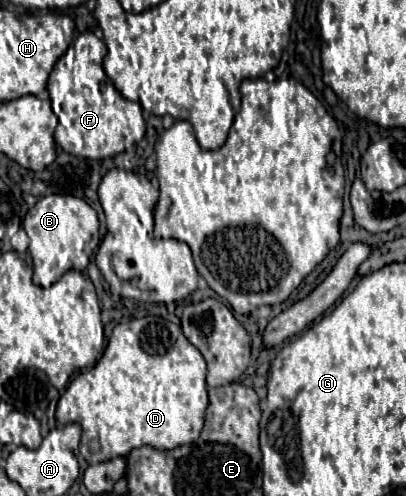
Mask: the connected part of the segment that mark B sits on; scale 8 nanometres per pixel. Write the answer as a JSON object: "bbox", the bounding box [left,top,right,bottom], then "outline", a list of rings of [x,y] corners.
{"bbox":[23,194,99,288],"outline":[[[51,194],[41,198],[25,216],[23,230],[29,236],[29,254],[33,258],[33,282],[49,288],[67,270],[85,270],[90,257],[99,245],[97,212],[83,200],[71,194]]]}

